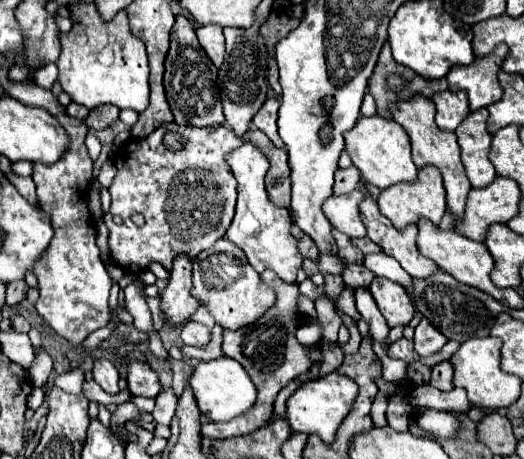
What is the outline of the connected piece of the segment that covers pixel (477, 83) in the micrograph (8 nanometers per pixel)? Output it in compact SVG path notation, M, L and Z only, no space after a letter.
M501 43L491 55L477 57L469 67L453 67L449 71L447 81L451 91L467 91L471 111L487 107L501 99L503 89L497 81L497 73L501 71L501 63L507 57L507 47Z

